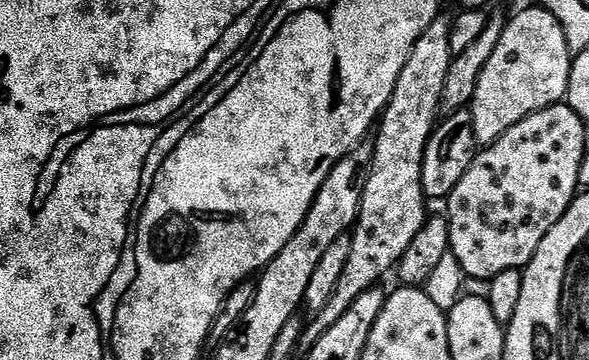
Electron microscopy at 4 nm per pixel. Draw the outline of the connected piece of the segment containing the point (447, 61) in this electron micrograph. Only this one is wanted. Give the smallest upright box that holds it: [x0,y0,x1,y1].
[303,16,455,343]

